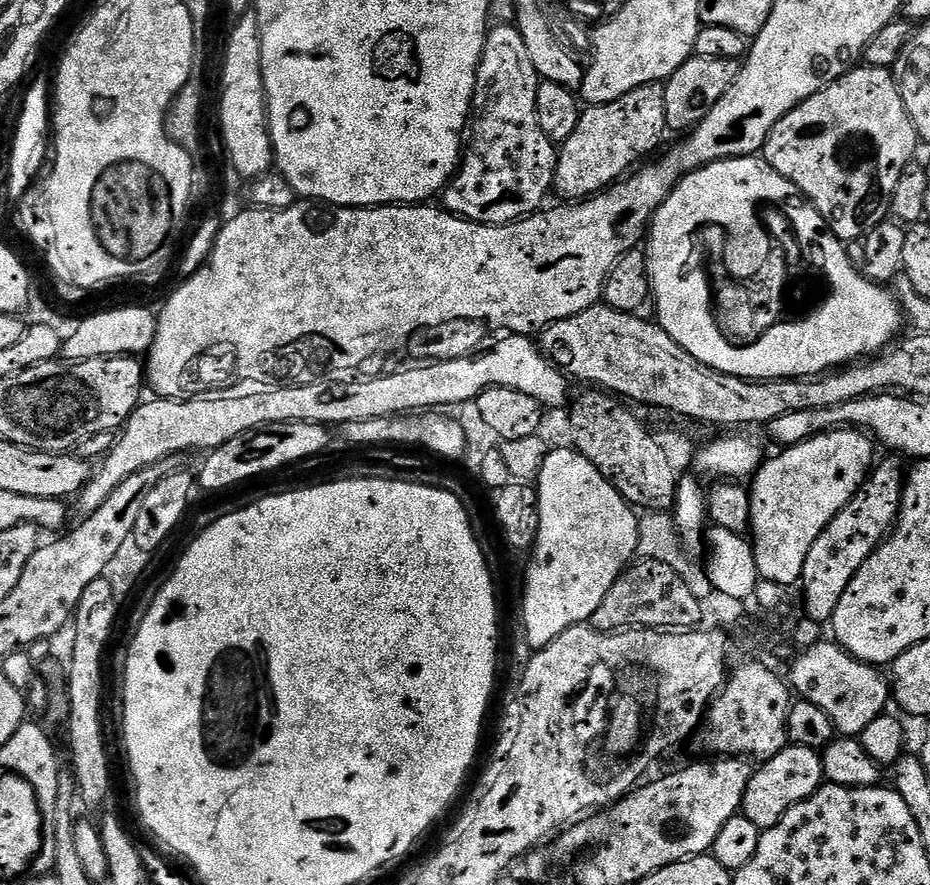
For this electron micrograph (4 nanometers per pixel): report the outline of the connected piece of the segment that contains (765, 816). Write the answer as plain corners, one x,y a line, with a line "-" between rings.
783,748
774,758
763,761
753,771
750,786
746,786
742,814
760,829
772,828
798,802
814,795
825,783
824,762
814,748

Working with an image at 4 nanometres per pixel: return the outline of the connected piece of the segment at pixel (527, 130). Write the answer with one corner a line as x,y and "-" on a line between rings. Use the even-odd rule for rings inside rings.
515,23
489,27
476,71
476,89
472,95
470,113
470,139
463,149
456,175
448,181
448,187
442,193
445,212
461,216
463,220
473,220
475,224
513,224
515,220
522,220
545,207
544,199
548,191
553,191
556,179
558,148
550,138
546,138
546,134
542,134
542,126
538,126
536,95
541,83
538,70
534,70
534,62
526,50
526,41

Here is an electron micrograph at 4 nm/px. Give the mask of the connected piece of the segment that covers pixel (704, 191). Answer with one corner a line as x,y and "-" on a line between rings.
759,155
739,156
707,164
705,168
686,174
652,215
646,233
646,255
648,281
652,287
650,300
653,305
656,303
654,320
666,330
666,334
670,334
670,338
674,338
674,342
678,342
678,346
682,346
682,350
686,350
686,354
698,358
698,362
706,363
706,346
710,346
714,332
708,321
708,304
702,298
700,276
682,274
688,261
688,232
692,232
700,220
720,220
720,224
728,224
734,245
734,266
742,274
753,273
766,253
764,238
759,234
760,220
755,214
757,201
765,198
789,198
788,208
797,219
801,235
826,254
834,294
826,313
828,336
808,336
812,334
794,331
794,338
798,338
796,344
792,344
792,332
761,340
754,354
754,380
803,380
818,376
851,365
861,358
871,358
901,335
902,305
895,291
888,289
887,292
883,283
867,280
853,257
852,260
848,257
845,241
826,230
822,214
818,214
814,205
792,199
796,195
796,187
782,178
767,160

